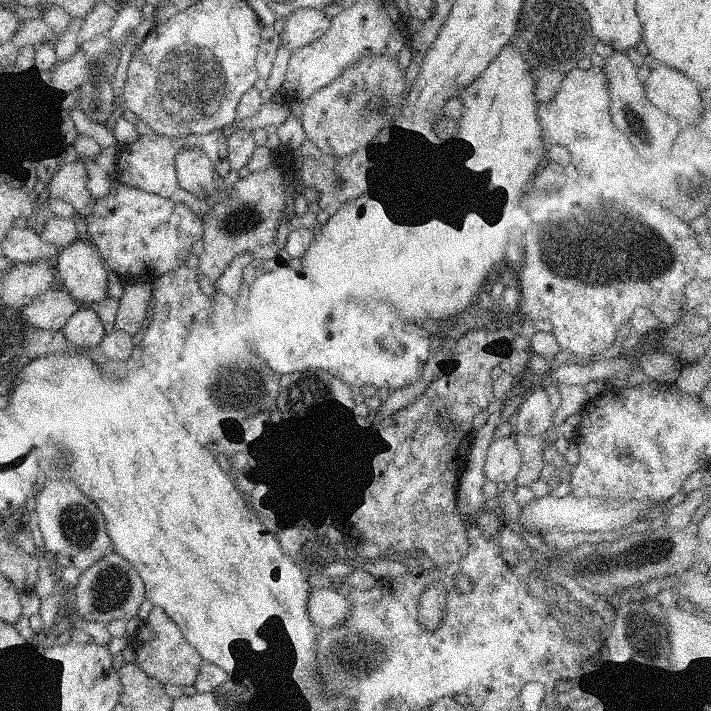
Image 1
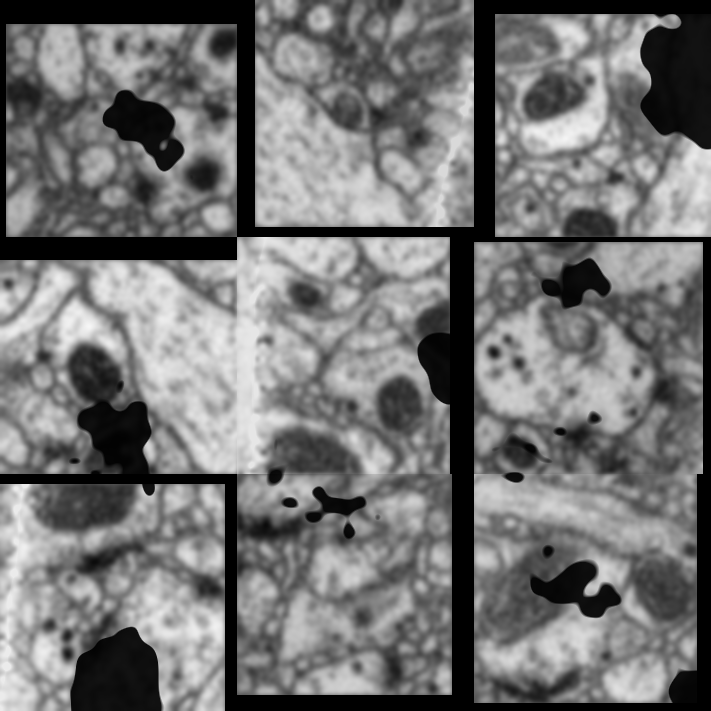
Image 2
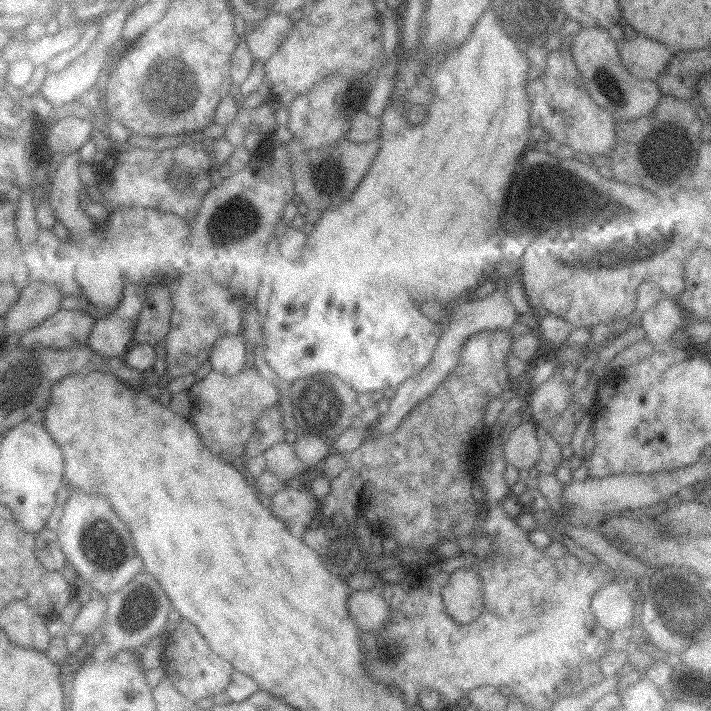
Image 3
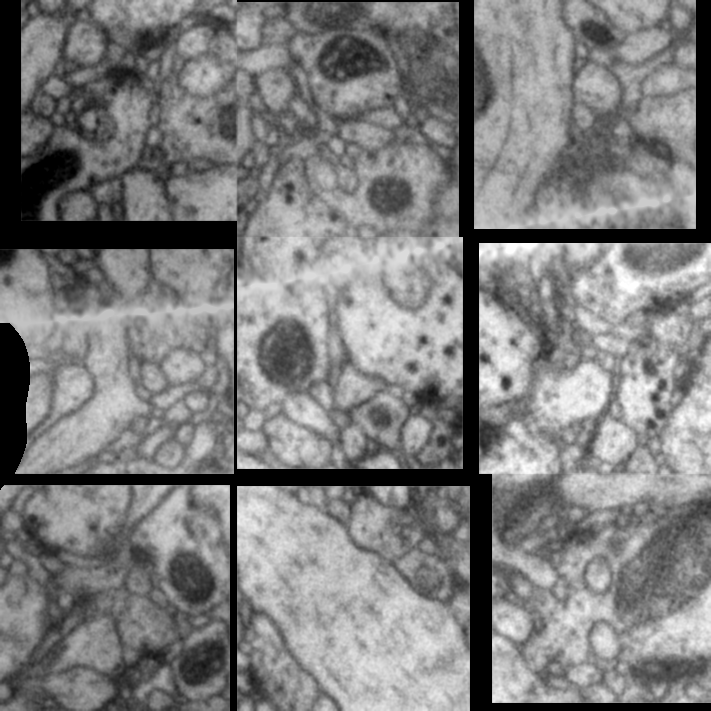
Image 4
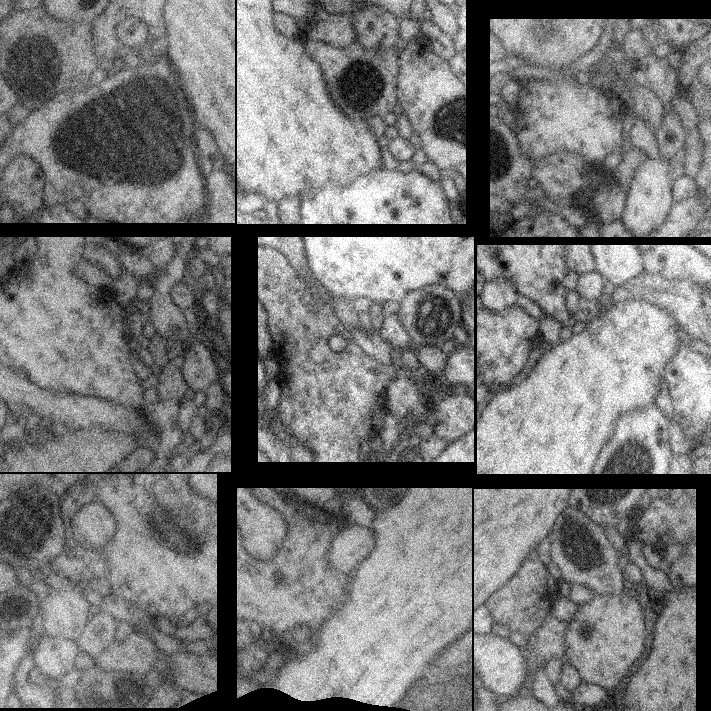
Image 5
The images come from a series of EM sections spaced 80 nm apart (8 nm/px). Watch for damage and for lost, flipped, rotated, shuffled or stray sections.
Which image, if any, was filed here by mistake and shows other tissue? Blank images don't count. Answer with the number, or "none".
none

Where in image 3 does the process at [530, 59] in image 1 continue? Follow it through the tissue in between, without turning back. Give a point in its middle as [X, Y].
[528, 7]

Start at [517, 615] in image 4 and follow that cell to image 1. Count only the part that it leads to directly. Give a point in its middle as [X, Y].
[327, 607]

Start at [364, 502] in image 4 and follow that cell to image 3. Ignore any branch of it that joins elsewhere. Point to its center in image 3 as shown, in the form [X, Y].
[290, 505]

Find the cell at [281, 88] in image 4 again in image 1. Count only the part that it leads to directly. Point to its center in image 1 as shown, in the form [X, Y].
[306, 25]

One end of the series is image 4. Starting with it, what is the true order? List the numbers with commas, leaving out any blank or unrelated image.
4, 2, 5, 3, 1

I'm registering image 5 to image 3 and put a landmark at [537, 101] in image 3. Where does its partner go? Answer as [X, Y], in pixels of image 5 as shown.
[162, 8]

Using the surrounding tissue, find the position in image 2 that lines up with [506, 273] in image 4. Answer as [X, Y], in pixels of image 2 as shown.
[638, 306]

